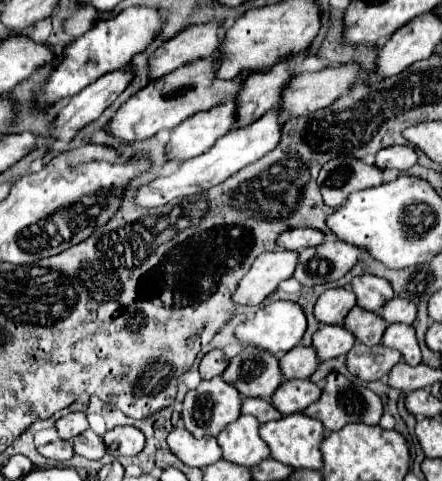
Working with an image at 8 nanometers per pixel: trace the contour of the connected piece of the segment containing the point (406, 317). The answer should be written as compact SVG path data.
M394 296L382 310L382 318L388 324L394 324L394 322L412 324L416 320L416 314L418 314L416 304L410 302L410 300L402 300L400 296Z

